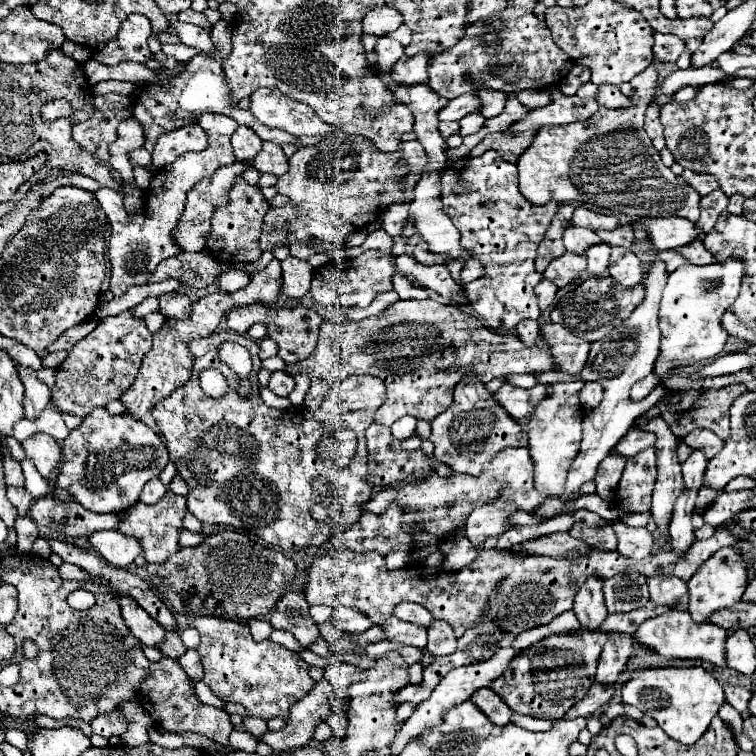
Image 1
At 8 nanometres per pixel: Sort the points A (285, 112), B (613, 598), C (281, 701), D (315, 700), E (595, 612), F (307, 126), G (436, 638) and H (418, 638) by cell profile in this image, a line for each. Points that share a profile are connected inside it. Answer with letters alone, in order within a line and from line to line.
A F
B
C
D
E
G
H

